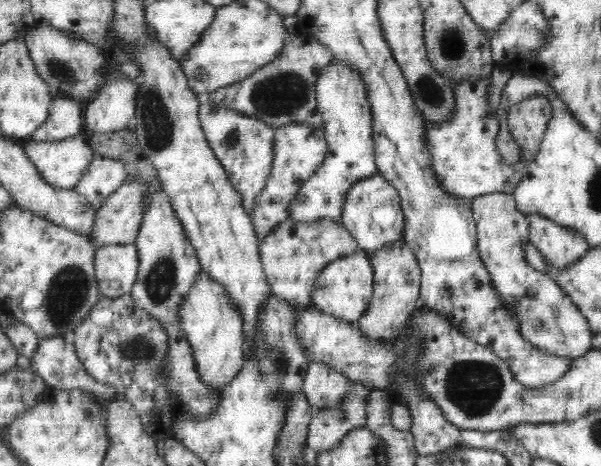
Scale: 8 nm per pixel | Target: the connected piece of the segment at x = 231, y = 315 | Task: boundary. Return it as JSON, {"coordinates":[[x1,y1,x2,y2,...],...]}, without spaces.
{"coordinates":[[201,271,190,293,180,303,178,318,180,328,184,330,186,340,192,347,200,378,205,385,222,393,236,379,246,359,242,314,232,304,226,288,220,282,212,280,208,272]]}

